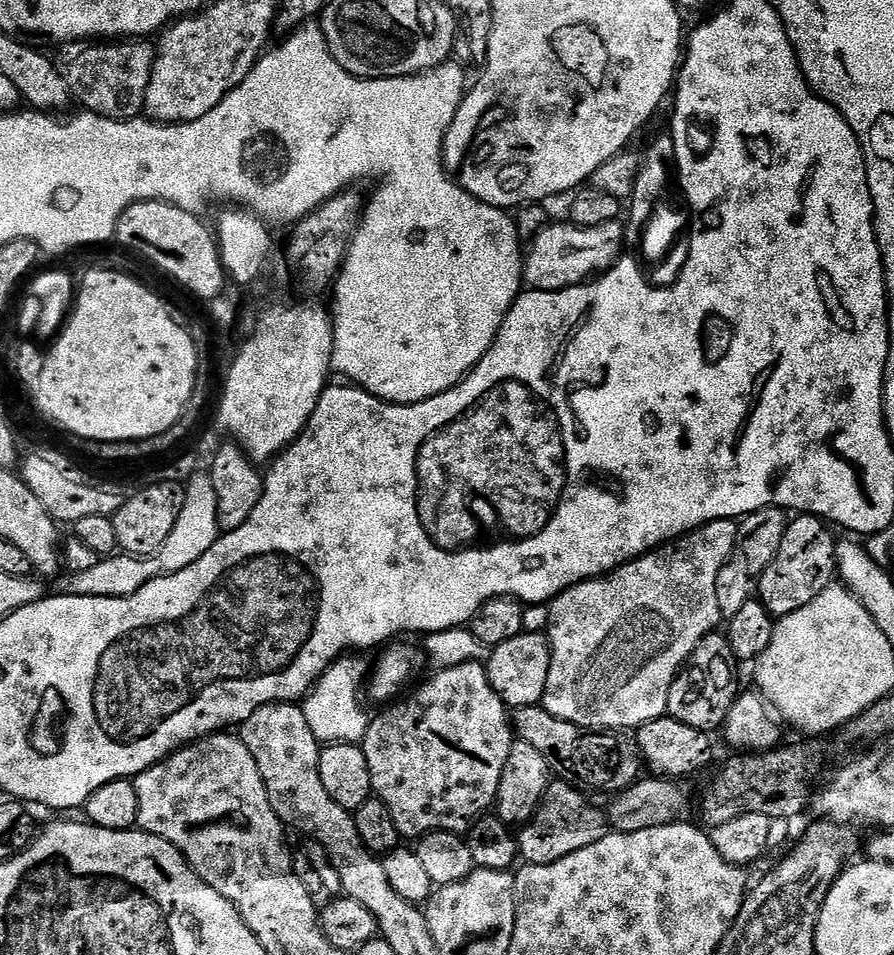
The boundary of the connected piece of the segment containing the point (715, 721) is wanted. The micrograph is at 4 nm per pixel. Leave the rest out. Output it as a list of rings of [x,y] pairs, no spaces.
[[[727,635],[704,636],[702,642],[698,642],[696,649],[688,655],[687,662],[682,665],[670,686],[667,715],[695,728],[719,729],[738,695],[736,667],[738,661]]]

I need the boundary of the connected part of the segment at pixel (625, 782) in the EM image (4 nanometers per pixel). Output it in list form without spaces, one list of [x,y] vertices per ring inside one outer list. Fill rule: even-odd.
[[[540,704],[515,709],[510,723],[515,735],[525,740],[542,758],[548,760],[549,769],[556,768],[561,777],[588,788],[601,788],[607,794],[623,792],[642,776],[640,747],[628,734],[613,734],[608,730],[579,728],[574,722],[554,718]],[[641,768],[641,772],[640,772]],[[588,787],[588,788],[587,788]]]

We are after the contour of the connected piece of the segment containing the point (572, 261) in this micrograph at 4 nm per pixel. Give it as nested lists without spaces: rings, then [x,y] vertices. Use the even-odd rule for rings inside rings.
[[[620,220],[602,222],[598,226],[580,228],[571,222],[555,224],[549,222],[531,237],[529,246],[523,253],[524,284],[529,289],[538,292],[560,292],[563,288],[570,288],[589,278],[595,277],[612,267],[622,255],[626,228]]]

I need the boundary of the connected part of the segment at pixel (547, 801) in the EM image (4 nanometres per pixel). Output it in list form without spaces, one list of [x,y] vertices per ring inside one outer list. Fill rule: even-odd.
[[[556,778],[549,783],[532,819],[518,832],[518,852],[524,864],[553,864],[574,850],[582,850],[606,834],[606,816],[584,801],[585,793],[575,783]]]

